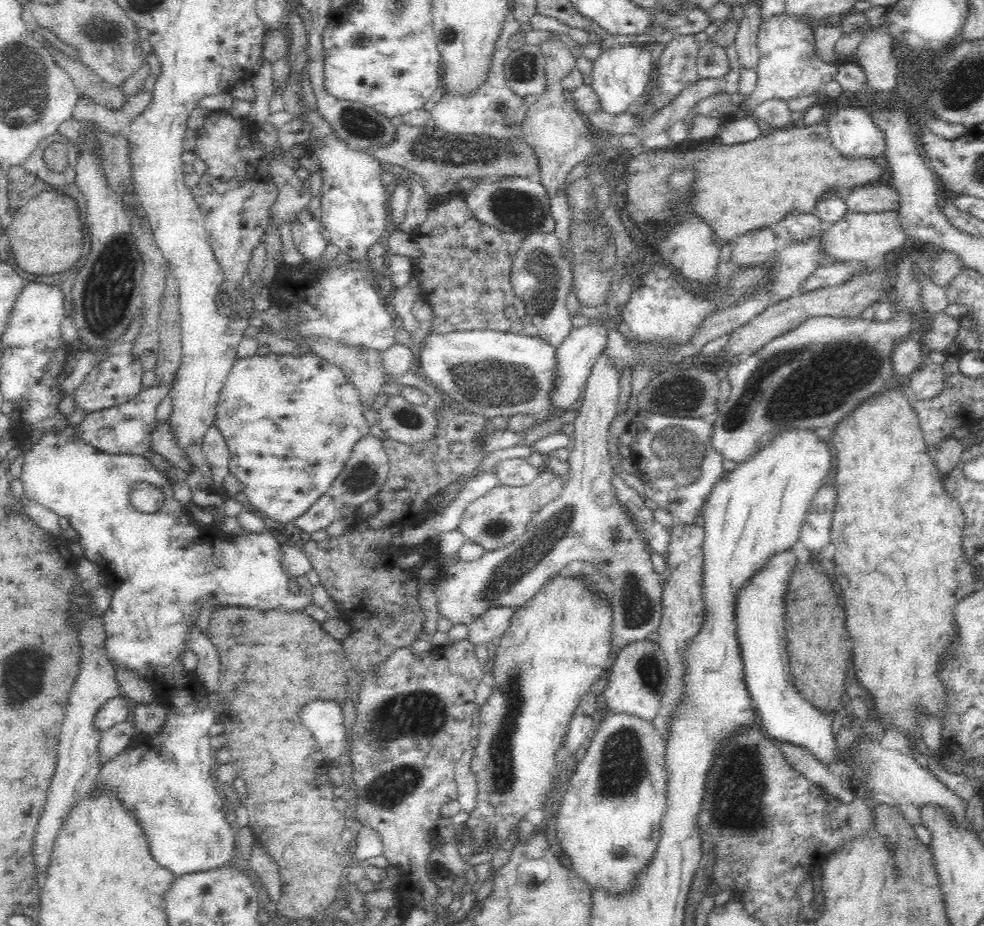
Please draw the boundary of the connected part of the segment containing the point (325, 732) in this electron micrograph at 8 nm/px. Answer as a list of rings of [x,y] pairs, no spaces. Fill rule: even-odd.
[[[311,700],[303,706],[299,716],[304,726],[314,733],[323,757],[331,762],[334,758],[344,760],[346,735],[341,706],[331,700]]]

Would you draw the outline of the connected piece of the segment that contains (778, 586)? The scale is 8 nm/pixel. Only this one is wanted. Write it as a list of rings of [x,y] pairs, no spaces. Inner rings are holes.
[[[793,549],[772,556],[765,570],[742,588],[737,606],[738,639],[745,660],[746,685],[757,710],[759,727],[775,743],[788,742],[812,749],[814,755],[829,766],[835,757],[831,712],[814,706],[798,692],[792,680],[786,648],[784,596],[795,564]]]

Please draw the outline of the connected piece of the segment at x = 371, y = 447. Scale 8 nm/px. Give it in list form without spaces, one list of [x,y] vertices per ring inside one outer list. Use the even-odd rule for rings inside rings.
[[[366,434],[358,440],[345,462],[342,472],[334,479],[329,486],[328,493],[339,502],[339,504],[352,505],[358,508],[366,501],[374,499],[376,493],[382,488],[387,474],[389,473],[390,461],[386,449],[383,446],[383,440],[378,436]]]

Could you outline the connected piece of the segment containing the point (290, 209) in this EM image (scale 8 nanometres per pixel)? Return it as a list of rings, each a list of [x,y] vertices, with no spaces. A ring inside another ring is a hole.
[[[282,161],[270,162],[270,175],[273,176],[274,183],[280,187],[280,194],[270,207],[270,226],[278,228],[282,224],[292,222],[300,212],[307,210],[312,191],[310,187],[302,185],[303,173]]]

